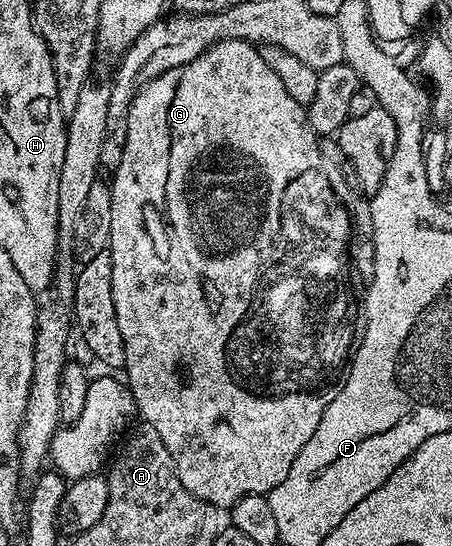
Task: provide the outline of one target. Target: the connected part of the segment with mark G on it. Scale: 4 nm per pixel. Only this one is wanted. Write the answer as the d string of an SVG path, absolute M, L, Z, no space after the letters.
M247 40L220 42L212 46L200 58L180 66L176 70L168 70L160 74L154 81L144 85L135 96L131 110L128 112L127 136L120 144L122 157L118 160L118 169L114 172L114 180L109 181L110 197L112 198L112 222L108 229L110 245L108 251L112 258L112 302L116 302L116 322L120 322L120 338L124 338L124 354L126 355L125 379L131 395L134 396L137 415L147 424L151 424L160 434L160 442L168 450L174 468L178 471L180 482L197 500L218 505L219 509L229 509L240 498L245 496L261 496L269 494L273 488L280 486L284 478L288 478L288 470L292 470L292 462L296 462L296 454L304 450L308 438L316 434L316 426L320 426L320 418L327 406L334 401L336 394L344 386L346 376L350 372L350 362L354 359L354 349L360 339L359 329L354 329L354 304L350 301L350 284L346 281L346 264L348 268L348 253L352 239L350 219L344 206L336 198L332 186L328 186L328 178L322 169L322 155L318 152L319 136L312 130L306 117L306 108L288 90L284 90L284 82L272 74L268 62L264 62L261 51Z

